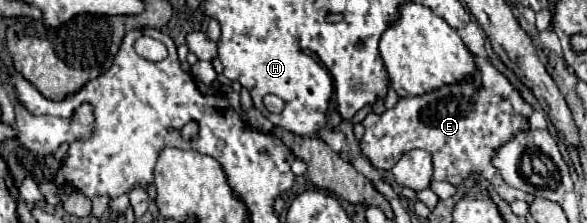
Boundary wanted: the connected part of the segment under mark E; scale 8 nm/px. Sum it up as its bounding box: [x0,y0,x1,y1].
[360,55,532,203]

